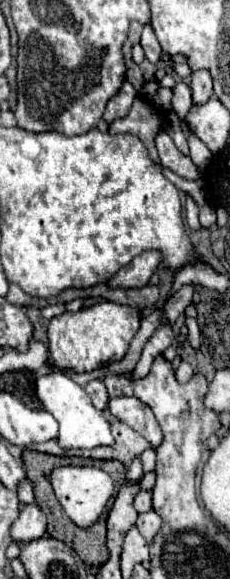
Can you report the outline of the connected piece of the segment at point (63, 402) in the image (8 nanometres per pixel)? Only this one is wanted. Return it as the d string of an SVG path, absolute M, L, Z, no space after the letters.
M52 371L40 377L36 381L36 395L46 407L46 411L50 411L60 425L58 445L62 449L94 449L102 445L114 445L110 423L106 421L104 413L92 405L84 387L76 385L76 381L72 381L64 371Z

